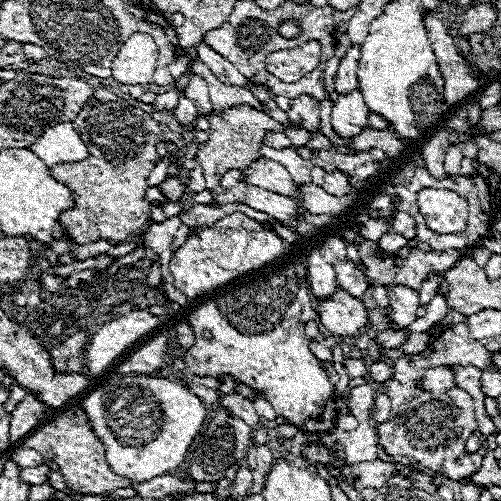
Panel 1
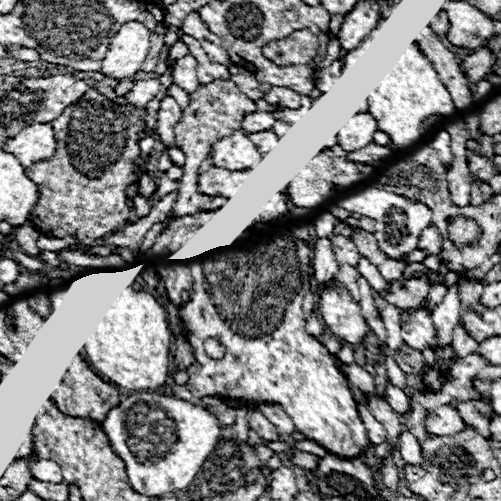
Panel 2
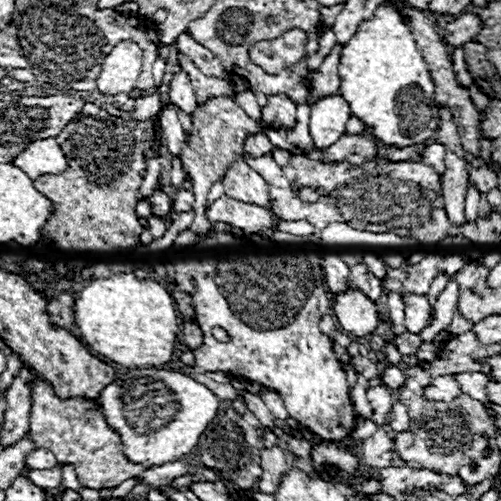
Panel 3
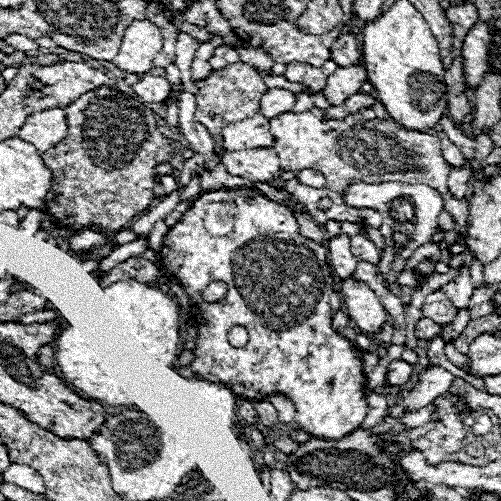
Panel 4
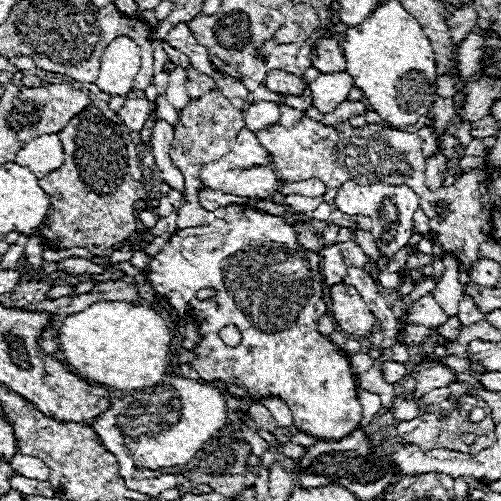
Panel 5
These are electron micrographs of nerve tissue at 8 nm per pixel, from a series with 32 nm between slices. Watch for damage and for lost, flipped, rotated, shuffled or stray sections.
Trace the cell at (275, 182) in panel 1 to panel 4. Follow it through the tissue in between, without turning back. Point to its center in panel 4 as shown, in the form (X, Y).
(254, 132)

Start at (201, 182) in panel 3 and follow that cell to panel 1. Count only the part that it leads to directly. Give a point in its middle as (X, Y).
(231, 148)

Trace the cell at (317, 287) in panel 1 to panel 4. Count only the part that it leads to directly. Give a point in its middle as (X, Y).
(341, 258)

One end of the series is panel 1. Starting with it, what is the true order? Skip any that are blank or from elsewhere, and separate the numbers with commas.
1, 3, 2, 5, 4

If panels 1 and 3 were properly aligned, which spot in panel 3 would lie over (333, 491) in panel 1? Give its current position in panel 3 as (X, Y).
(347, 500)

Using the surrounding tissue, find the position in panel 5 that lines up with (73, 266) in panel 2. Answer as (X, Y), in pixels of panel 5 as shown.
(76, 274)

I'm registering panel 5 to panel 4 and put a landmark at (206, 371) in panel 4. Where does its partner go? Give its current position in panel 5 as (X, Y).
(201, 369)

